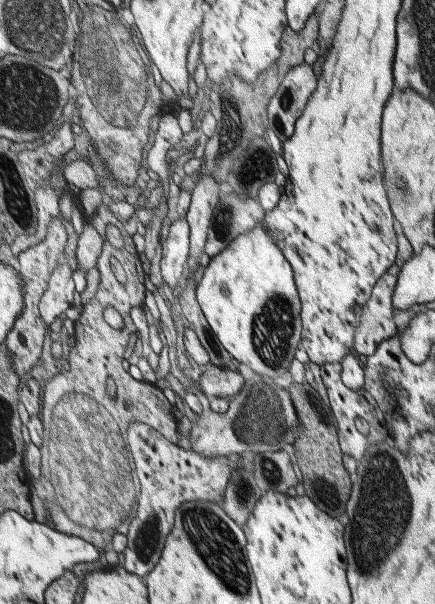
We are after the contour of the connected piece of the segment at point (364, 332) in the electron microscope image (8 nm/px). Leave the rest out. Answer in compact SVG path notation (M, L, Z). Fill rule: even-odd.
M390 266L388 272L380 278L379 283L374 287L372 298L362 306L363 315L361 323L357 328L357 339L353 348L357 353L372 356L384 340L394 338L397 332L397 324L388 330L382 324L384 314L393 314L393 296L396 285L399 281L400 266Z

